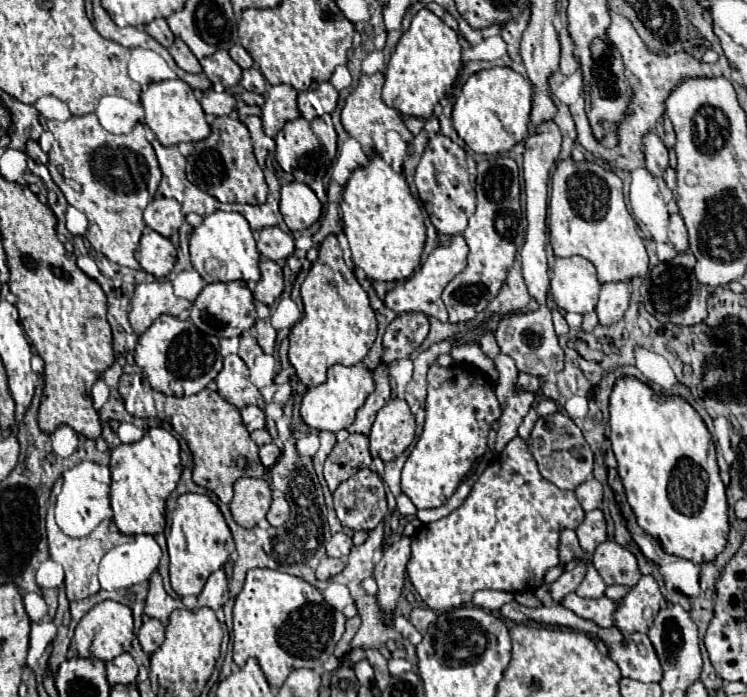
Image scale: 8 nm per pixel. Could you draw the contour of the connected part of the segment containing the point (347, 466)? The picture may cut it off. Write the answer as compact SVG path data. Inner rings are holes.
M347 431L337 433L337 445L325 461L325 479L329 489L335 491L341 481L349 479L355 471L371 465L369 439L365 435L351 435Z

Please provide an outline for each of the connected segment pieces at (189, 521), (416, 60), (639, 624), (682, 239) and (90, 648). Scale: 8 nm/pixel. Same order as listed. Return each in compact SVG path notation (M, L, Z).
M185 493L177 499L177 507L171 513L167 549L171 559L171 587L177 595L187 597L201 593L205 579L225 565L229 553L235 549L235 543L219 507L207 495Z
M421 9L413 17L409 31L399 39L395 53L387 63L383 101L403 115L429 119L433 115L433 107L455 83L461 67L463 61L457 33L429 9Z
M643 575L639 583L629 591L627 597L621 599L619 609L615 611L615 625L631 635L635 631L647 633L655 615L661 609L661 589L653 575Z
M675 213L675 215L669 217L667 231L669 231L669 241L673 243L673 247L679 253L685 253L689 249L689 237L687 237L687 227L685 227L685 223L683 223L683 219L681 219L679 213Z
M101 601L79 621L79 625L75 627L72 641L79 657L109 661L109 659L115 659L117 655L129 651L133 637L135 635L133 635L133 613L131 613L131 609L127 605L117 603L117 601Z

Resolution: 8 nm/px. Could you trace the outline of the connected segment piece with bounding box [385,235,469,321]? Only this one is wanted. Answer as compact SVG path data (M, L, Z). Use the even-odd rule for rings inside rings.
M457 235L451 245L447 247L437 247L427 261L421 265L421 269L417 269L409 279L405 279L403 283L399 283L395 289L391 289L385 297L385 305L389 309L393 309L395 313L405 313L405 311L421 311L429 317L437 317L439 321L447 321L447 309L441 301L441 291L445 289L445 285L465 269L467 265L467 243L463 241L461 235Z

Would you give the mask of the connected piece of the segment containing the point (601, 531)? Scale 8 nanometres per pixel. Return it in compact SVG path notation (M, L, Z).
M601 509L589 511L585 515L585 521L577 527L577 537L579 537L581 549L589 555L597 549L597 545L601 545L607 539L607 523Z

